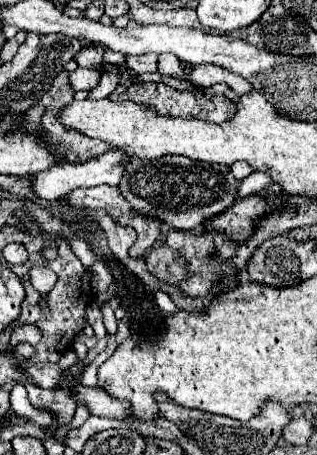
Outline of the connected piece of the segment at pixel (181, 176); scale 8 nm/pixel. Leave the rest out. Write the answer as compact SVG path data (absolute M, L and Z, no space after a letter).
M167 155L153 161L133 161L119 189L133 209L141 209L141 213L157 213L157 217L161 217L161 221L169 223L171 227L193 231L207 219L233 205L239 181L231 175L227 165L209 165L183 155Z

